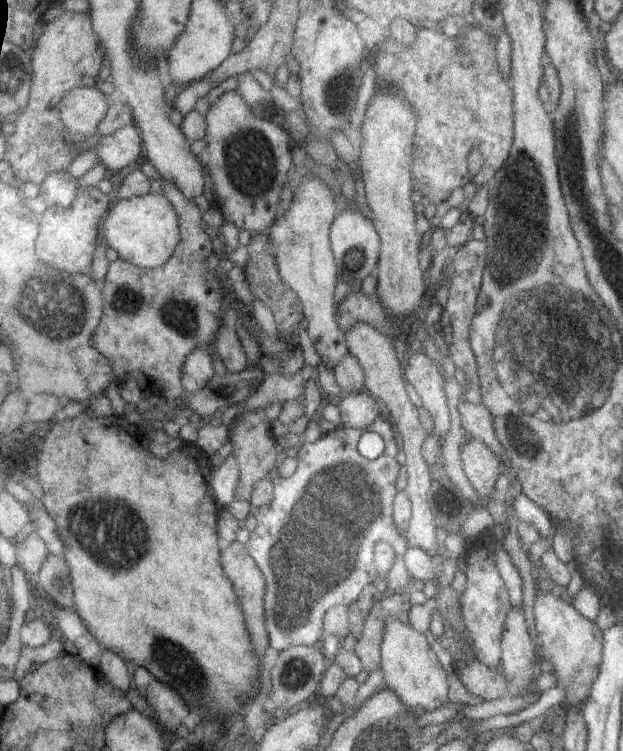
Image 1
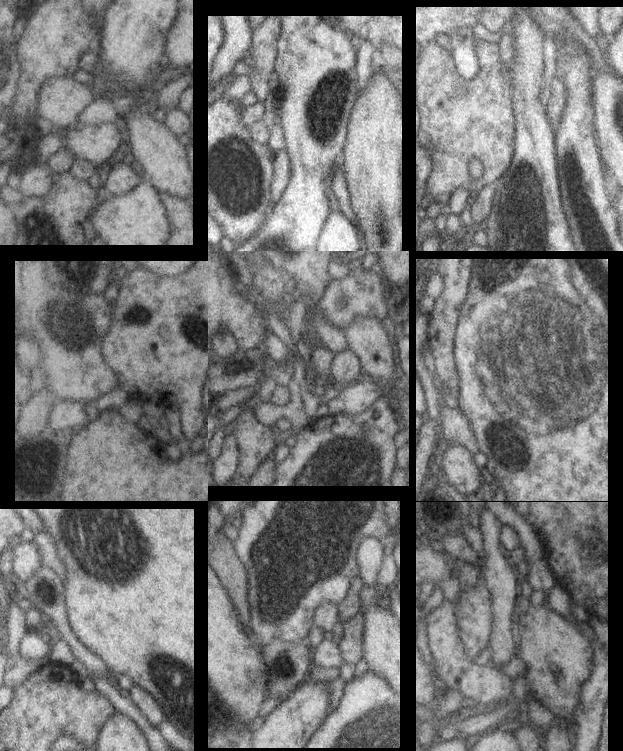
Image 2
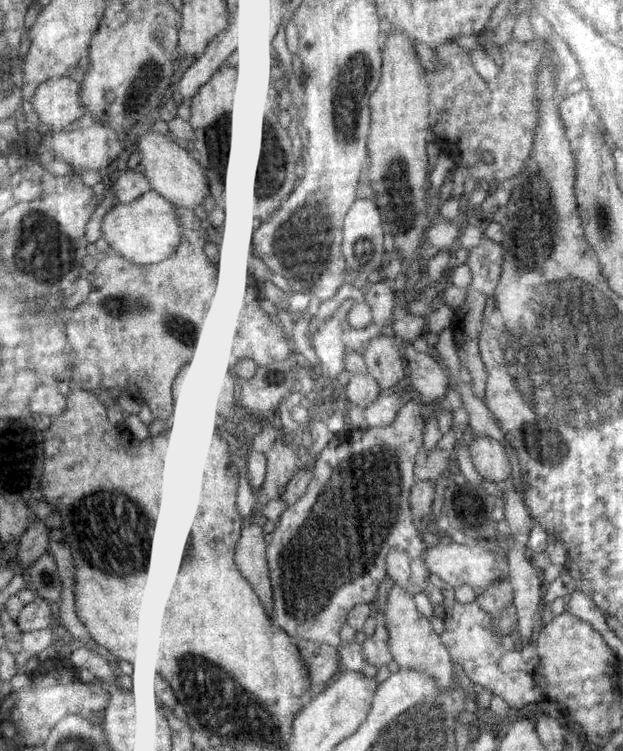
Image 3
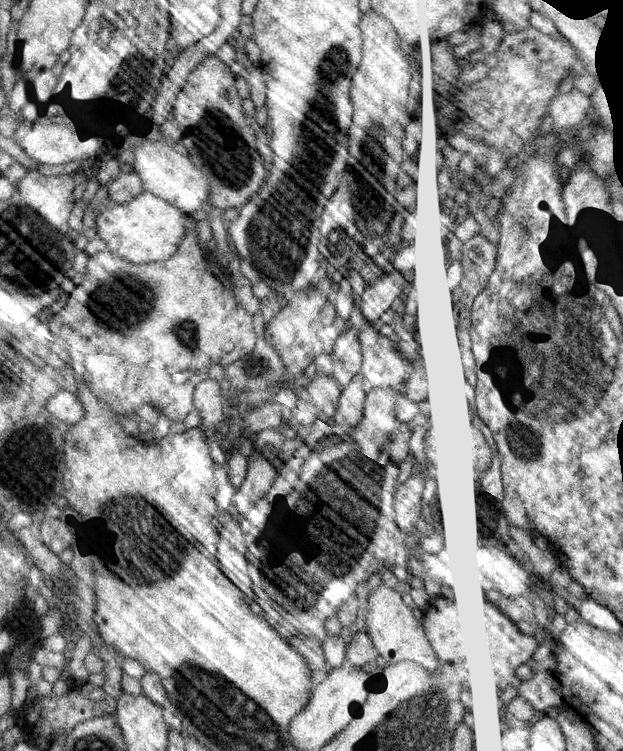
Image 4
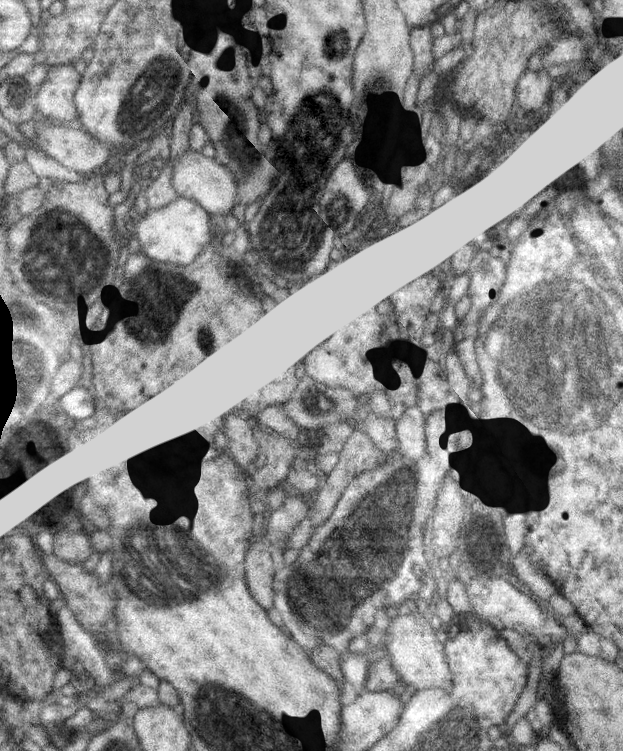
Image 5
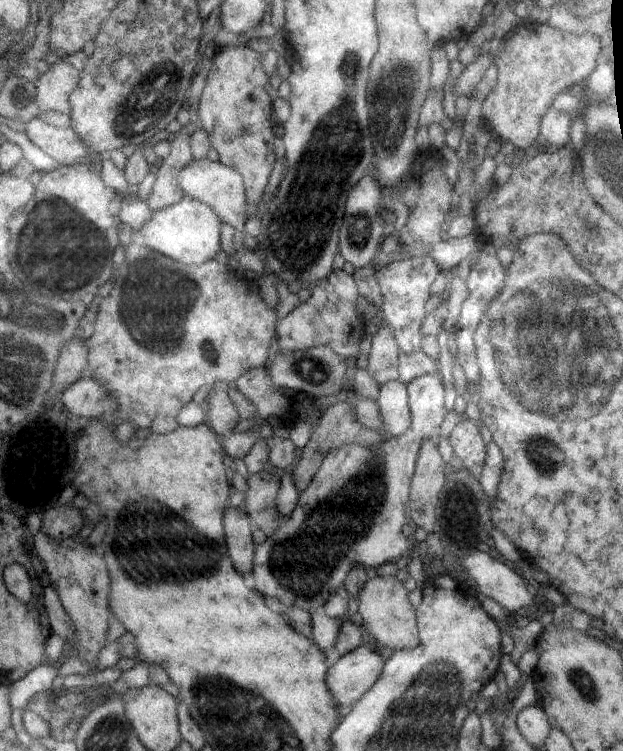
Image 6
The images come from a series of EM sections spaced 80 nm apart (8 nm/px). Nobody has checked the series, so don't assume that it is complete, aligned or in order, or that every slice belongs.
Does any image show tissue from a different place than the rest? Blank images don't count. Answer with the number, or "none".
none

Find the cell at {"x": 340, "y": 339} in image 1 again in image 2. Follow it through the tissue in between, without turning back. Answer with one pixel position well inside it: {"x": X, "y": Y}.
{"x": 315, "y": 63}

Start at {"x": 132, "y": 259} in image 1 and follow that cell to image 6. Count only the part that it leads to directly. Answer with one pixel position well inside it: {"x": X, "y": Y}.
{"x": 191, "y": 232}

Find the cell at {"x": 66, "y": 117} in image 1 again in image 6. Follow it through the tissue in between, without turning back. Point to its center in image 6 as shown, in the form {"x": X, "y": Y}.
{"x": 55, "y": 88}

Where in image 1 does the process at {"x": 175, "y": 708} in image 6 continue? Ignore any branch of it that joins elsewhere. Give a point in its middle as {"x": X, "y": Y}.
{"x": 139, "y": 745}

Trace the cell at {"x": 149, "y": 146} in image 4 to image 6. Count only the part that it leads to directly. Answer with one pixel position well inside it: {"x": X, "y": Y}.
{"x": 221, "y": 186}

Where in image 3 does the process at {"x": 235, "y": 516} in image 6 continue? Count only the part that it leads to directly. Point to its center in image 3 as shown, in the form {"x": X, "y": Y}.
{"x": 252, "y": 551}

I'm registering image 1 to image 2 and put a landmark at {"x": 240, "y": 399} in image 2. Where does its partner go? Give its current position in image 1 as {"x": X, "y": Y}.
{"x": 247, "y": 415}

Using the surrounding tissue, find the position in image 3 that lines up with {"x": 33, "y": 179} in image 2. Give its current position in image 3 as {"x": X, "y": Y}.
{"x": 35, "y": 183}

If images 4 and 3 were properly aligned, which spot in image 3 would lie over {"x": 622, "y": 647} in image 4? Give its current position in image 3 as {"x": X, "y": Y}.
{"x": 601, "y": 644}

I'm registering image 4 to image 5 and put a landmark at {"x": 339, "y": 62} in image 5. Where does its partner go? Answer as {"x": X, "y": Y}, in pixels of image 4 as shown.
{"x": 340, "y": 78}

